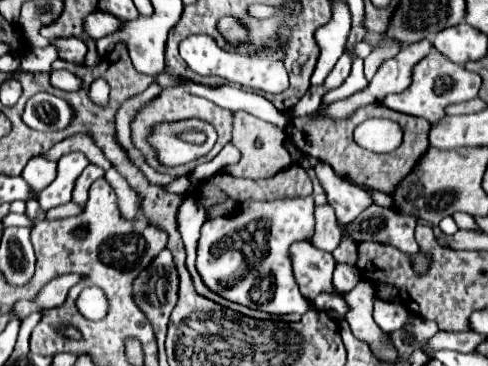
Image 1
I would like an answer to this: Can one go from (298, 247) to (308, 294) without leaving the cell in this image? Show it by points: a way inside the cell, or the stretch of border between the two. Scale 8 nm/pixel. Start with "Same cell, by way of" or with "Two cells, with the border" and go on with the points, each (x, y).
Same cell, by way of (315, 284)

